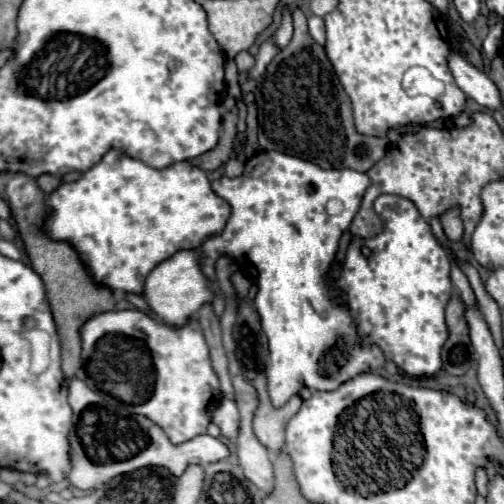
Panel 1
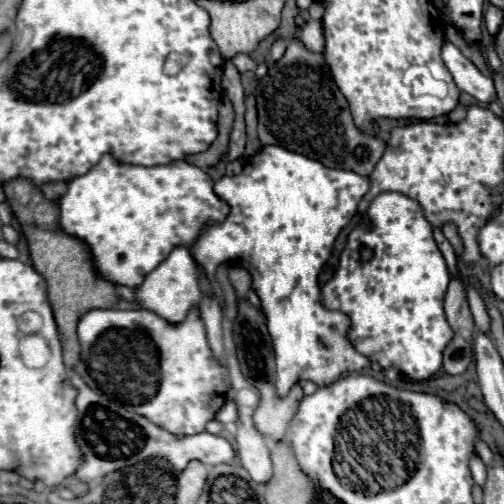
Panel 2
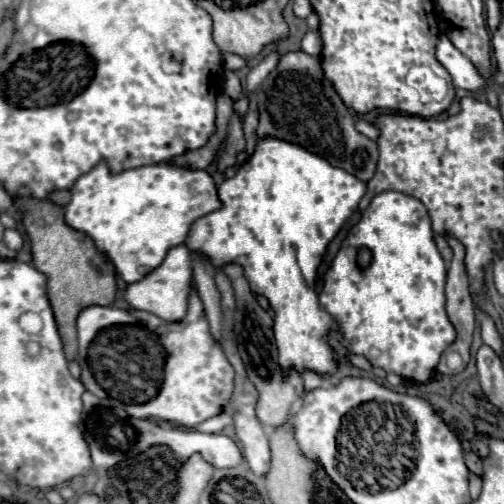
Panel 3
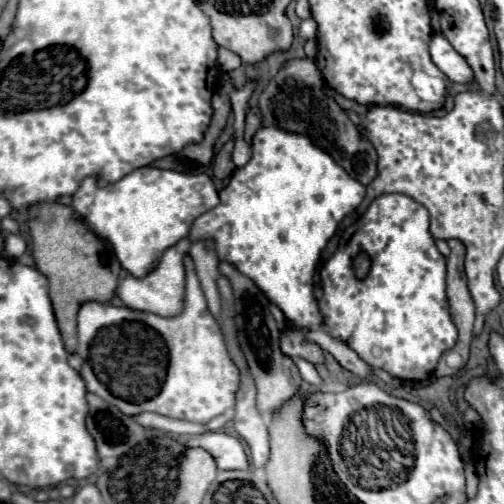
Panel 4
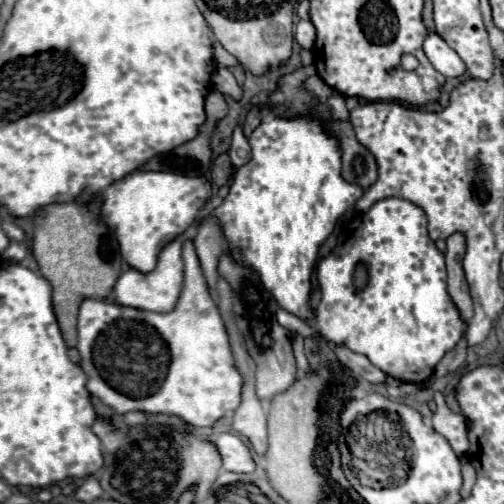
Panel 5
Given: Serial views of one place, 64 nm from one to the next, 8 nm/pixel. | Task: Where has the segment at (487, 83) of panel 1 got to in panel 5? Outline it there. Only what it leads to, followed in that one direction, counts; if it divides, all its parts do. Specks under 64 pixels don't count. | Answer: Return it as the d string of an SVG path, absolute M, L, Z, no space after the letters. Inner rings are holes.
M430 34L424 40L424 52L428 56L428 60L432 62L432 66L444 74L446 78L460 78L466 72L466 64L460 60L460 56L438 36L438 34Z

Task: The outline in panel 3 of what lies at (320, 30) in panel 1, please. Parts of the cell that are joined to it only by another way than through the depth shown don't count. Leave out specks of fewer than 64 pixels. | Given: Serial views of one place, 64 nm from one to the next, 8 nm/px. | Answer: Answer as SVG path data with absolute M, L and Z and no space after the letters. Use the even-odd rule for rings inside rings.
M308 30L301 41L301 49L312 56L320 56L322 52L322 40L318 30Z

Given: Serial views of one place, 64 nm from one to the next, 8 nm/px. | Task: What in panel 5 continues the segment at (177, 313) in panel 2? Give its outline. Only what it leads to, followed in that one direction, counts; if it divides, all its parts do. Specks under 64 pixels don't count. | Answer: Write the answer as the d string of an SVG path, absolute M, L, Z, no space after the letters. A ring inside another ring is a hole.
M194 223L183 234L182 238L176 238L172 244L164 246L164 250L160 252L158 256L158 264L152 272L148 274L142 274L142 272L136 272L136 270L126 270L120 274L116 286L114 286L114 298L118 304L122 306L132 306L132 308L138 308L138 310L150 310L150 312L172 312L178 298L180 298L180 292L182 292L182 278L184 278L184 272L182 272L182 242L184 240L193 240L198 232L198 225Z

